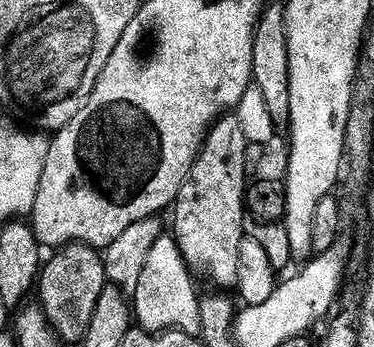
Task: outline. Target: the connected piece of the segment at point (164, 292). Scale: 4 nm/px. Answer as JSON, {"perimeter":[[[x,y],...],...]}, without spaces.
{"perimeter":[[[174,236],[158,237],[153,247],[149,248],[149,255],[145,258],[145,265],[141,268],[140,279],[133,294],[133,317],[138,328],[148,331],[198,330],[200,294],[195,293],[195,285],[191,280],[193,274],[183,261]]]}

